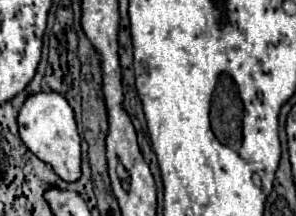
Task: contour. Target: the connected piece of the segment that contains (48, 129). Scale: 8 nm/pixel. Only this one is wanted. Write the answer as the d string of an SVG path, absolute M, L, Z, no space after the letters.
M41 92L29 96L19 112L19 134L25 146L43 162L47 162L55 174L65 182L77 182L81 178L81 136L77 132L75 116L67 100L57 92Z

